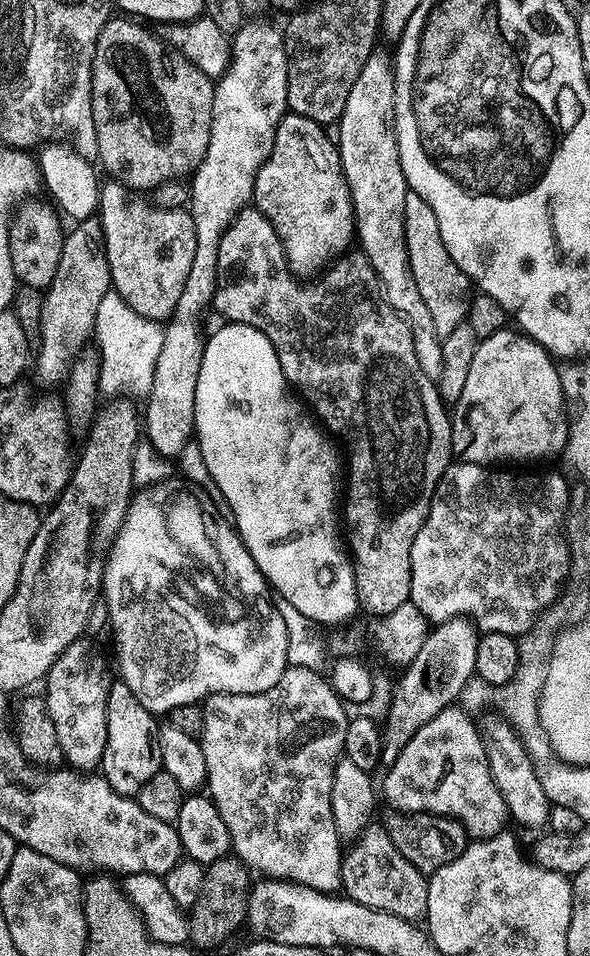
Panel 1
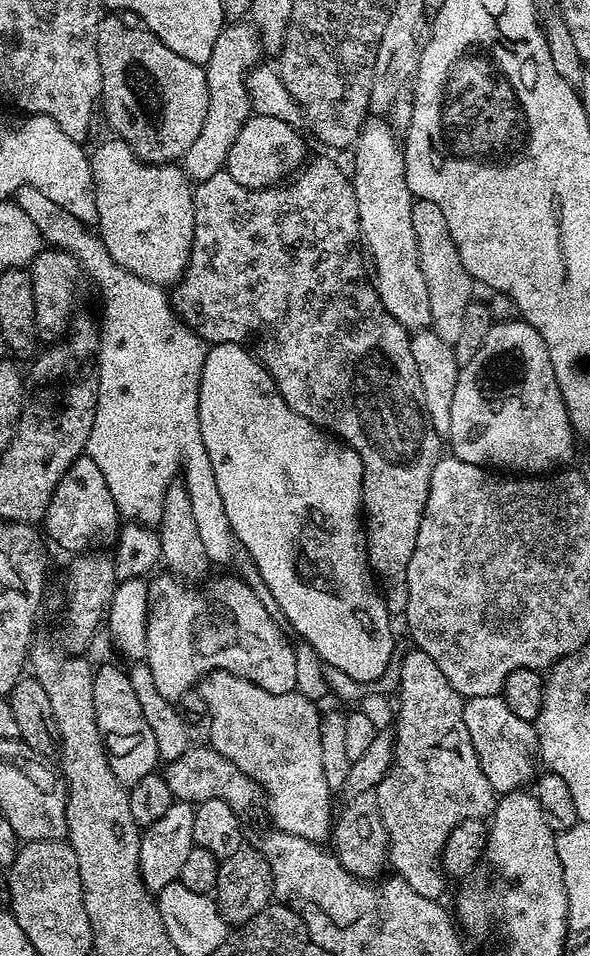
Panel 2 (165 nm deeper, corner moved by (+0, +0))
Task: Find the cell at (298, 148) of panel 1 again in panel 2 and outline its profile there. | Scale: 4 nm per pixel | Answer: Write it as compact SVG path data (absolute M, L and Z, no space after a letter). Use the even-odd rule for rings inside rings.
M249 115L230 148L226 165L230 178L247 188L271 188L281 183L282 178L291 176L309 155L303 138L296 131L293 125L278 118Z

